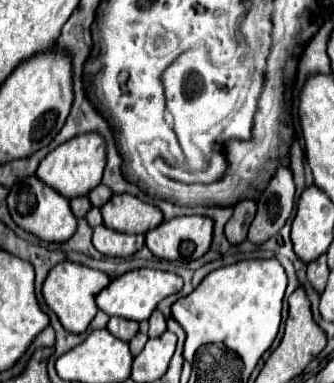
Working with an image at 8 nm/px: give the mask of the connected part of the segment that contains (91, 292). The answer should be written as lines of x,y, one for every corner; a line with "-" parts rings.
61,261
49,271
49,275
43,283
43,297
49,305
49,309
59,317
61,325
67,331
83,333
97,313
95,297
101,289
105,289
109,285
109,281
111,281
109,275
99,269
93,269
93,267
87,267
81,263
73,263
73,261

